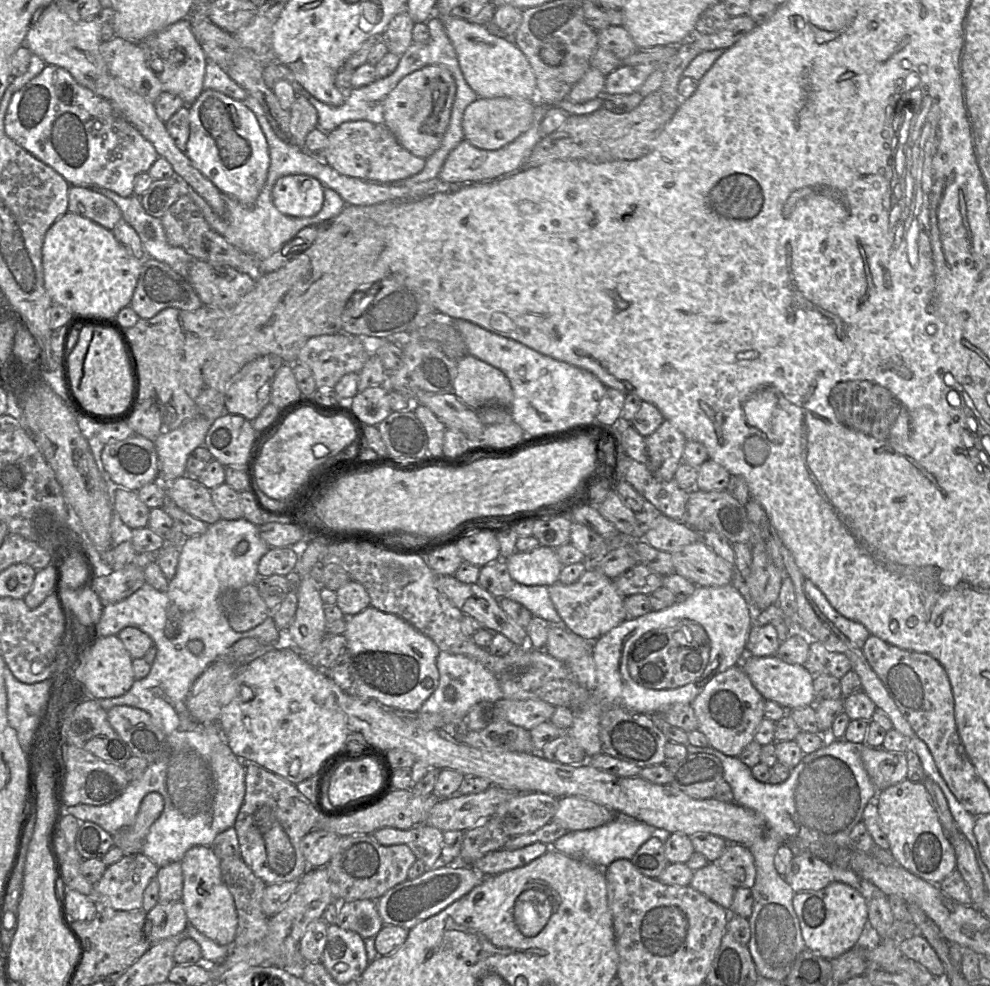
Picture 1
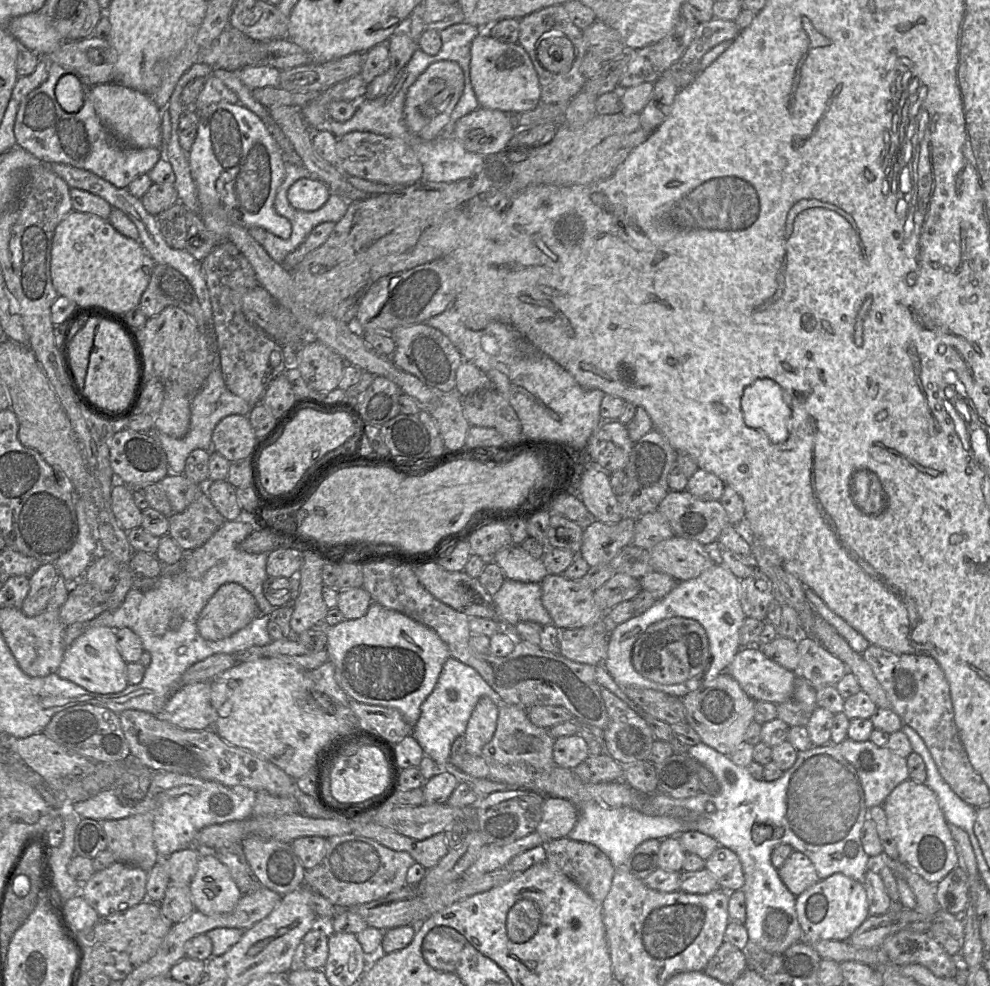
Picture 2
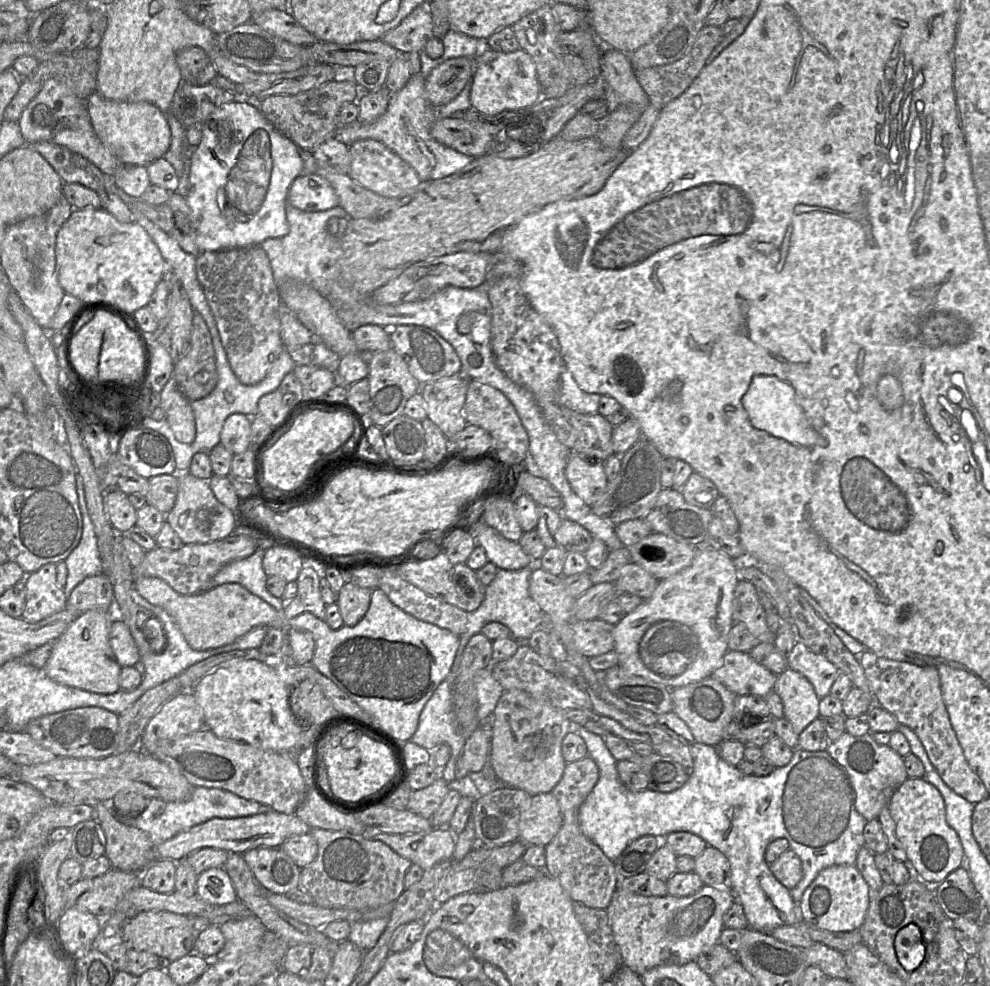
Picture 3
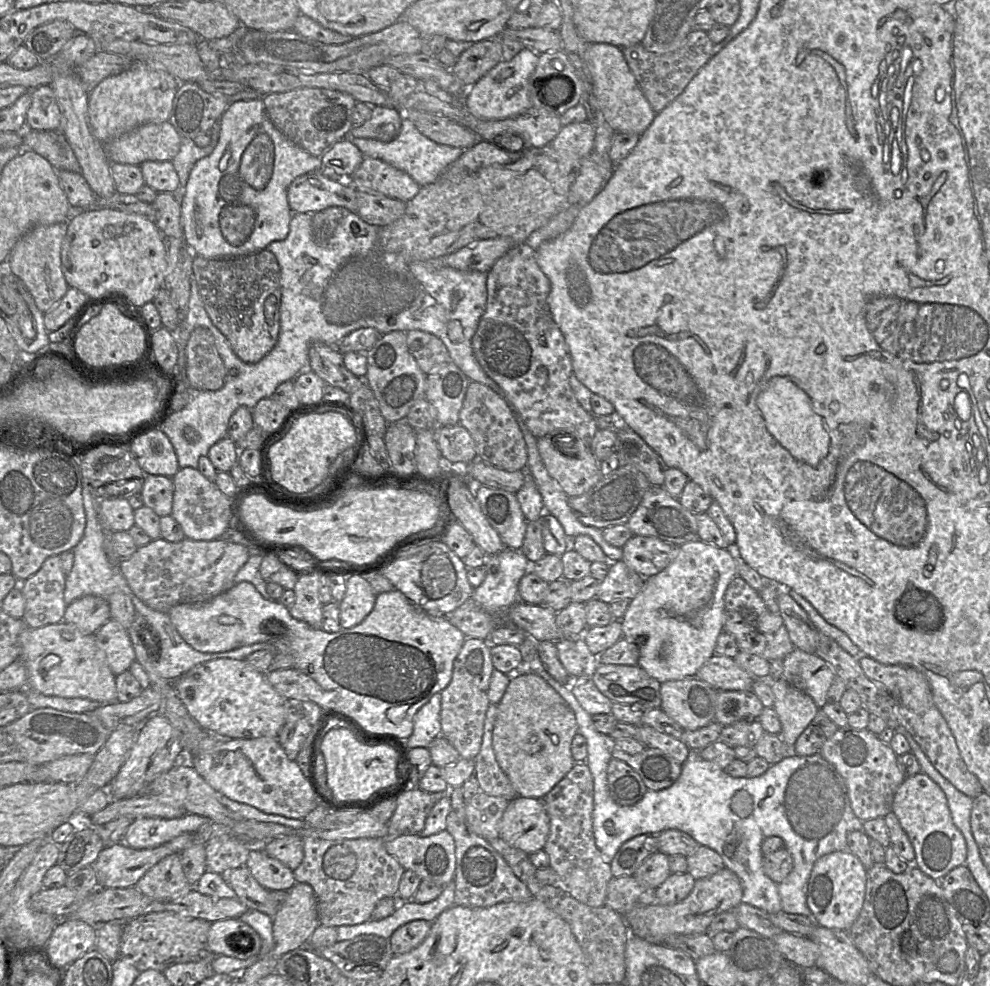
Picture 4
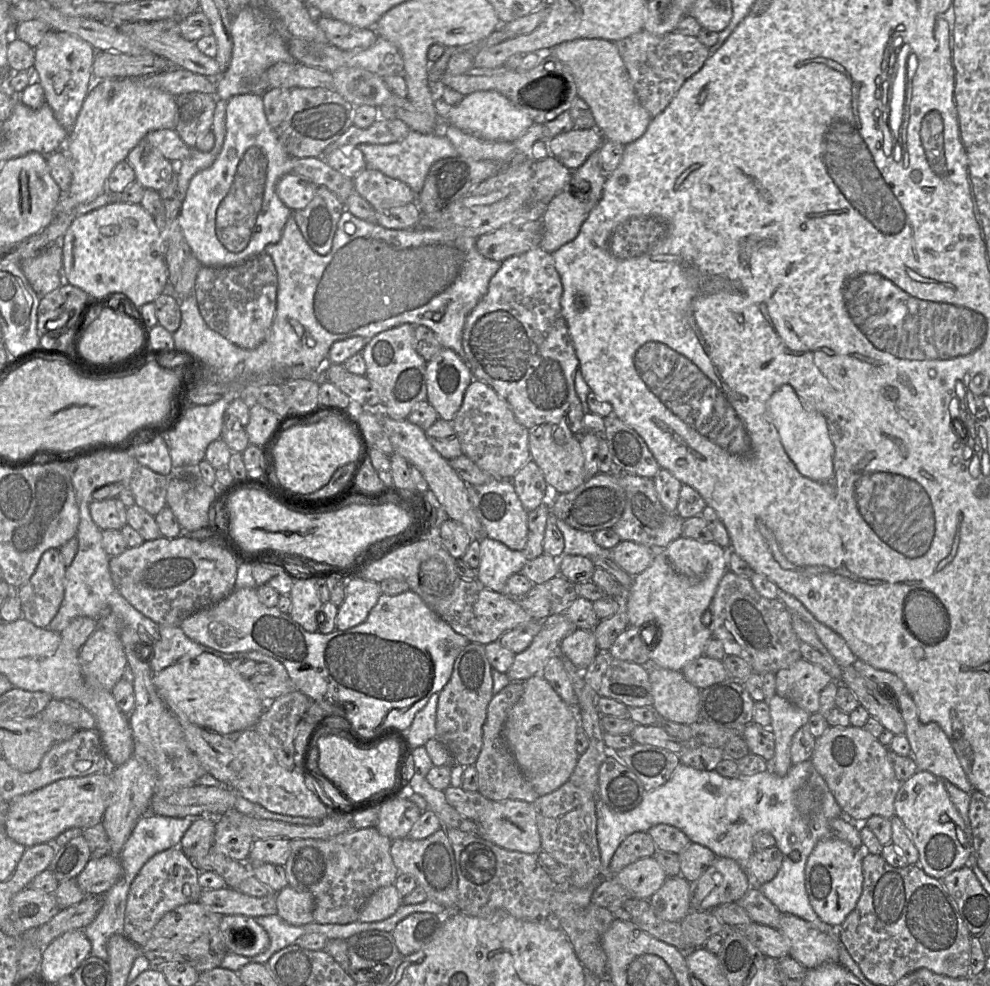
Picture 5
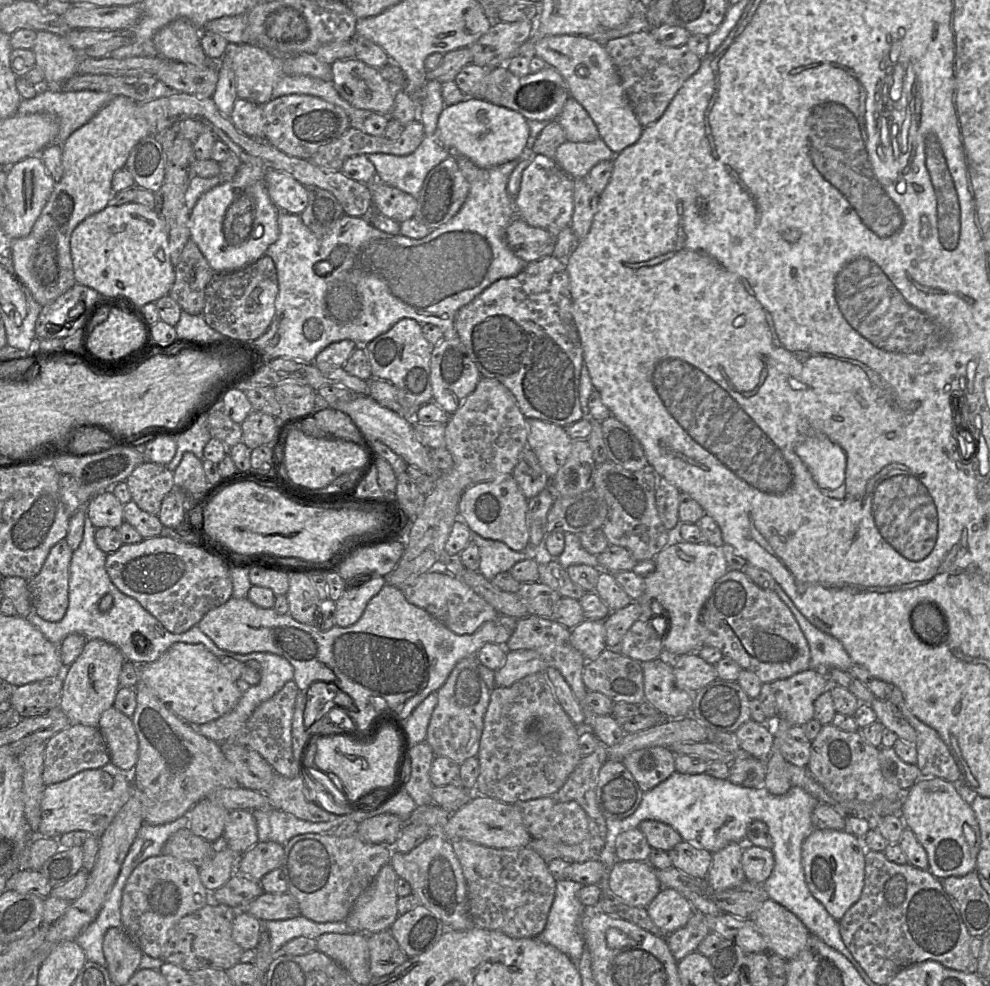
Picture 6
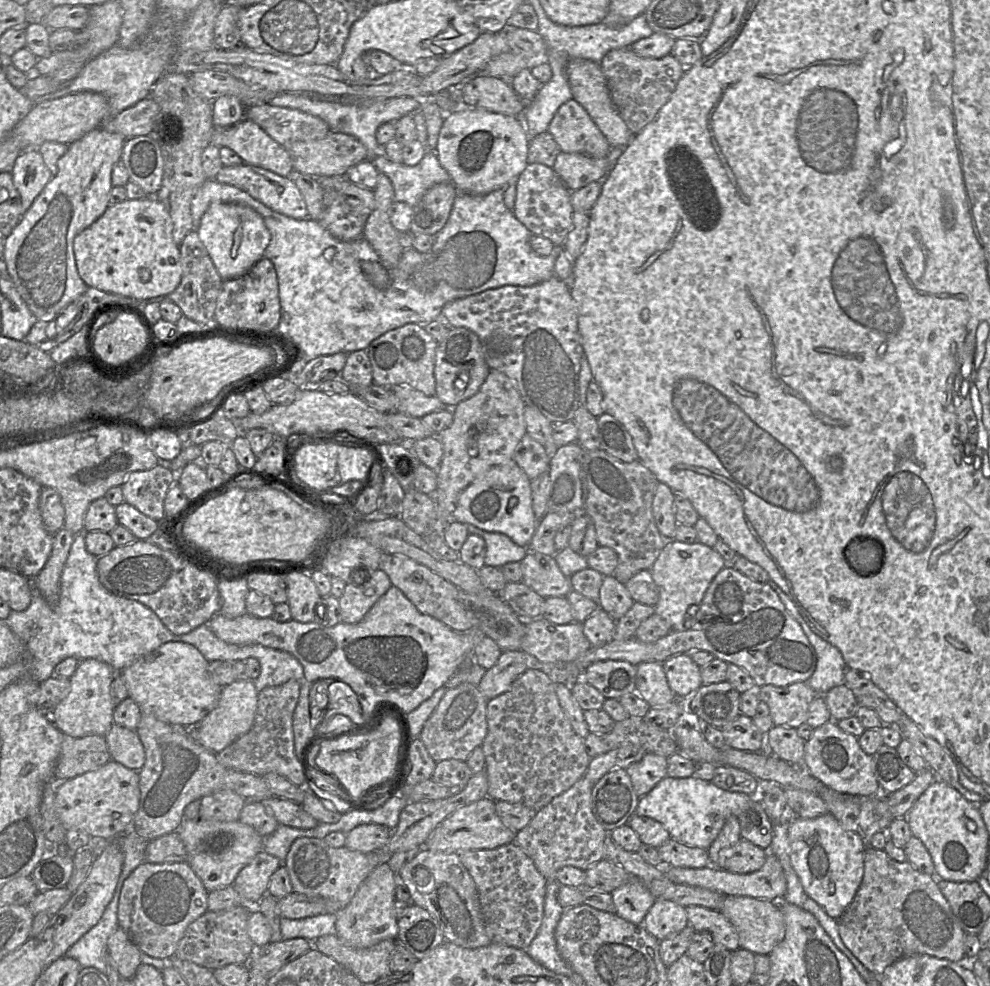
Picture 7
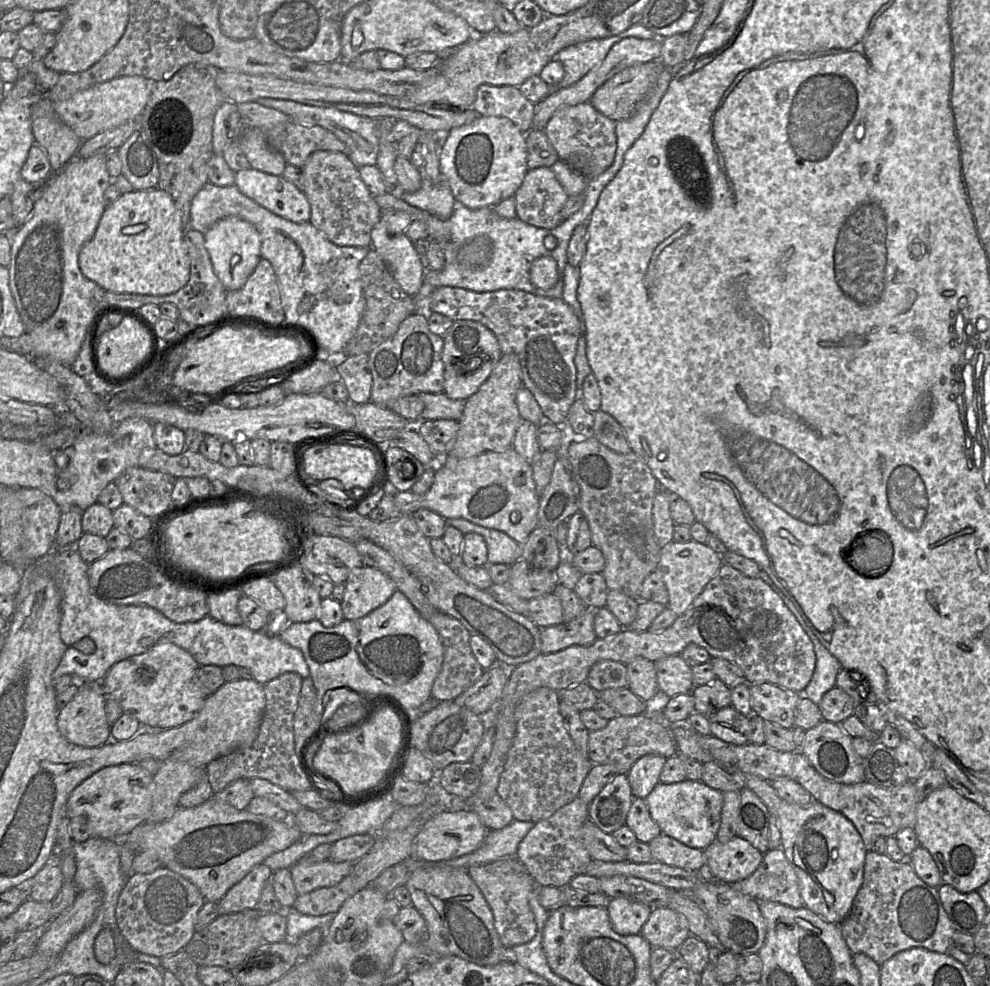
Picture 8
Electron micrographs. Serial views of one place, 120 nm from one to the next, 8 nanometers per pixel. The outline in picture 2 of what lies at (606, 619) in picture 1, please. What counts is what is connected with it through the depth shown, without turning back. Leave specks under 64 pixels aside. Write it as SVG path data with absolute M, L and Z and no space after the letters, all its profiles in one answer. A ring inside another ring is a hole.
M548 574L541 582L542 603L559 629L589 626L605 618L594 600L594 591L582 581Z

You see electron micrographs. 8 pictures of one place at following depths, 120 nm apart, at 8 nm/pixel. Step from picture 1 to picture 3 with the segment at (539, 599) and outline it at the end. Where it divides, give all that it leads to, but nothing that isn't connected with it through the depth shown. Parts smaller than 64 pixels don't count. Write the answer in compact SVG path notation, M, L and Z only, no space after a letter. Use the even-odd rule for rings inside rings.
M535 564L528 565L520 570L498 569L494 580L485 588L484 600L473 612L468 612L468 622L465 632L459 636L460 644L451 668L452 697L454 694L454 678L457 675L462 654L468 641L489 622L500 622L512 632L515 640L526 640L538 628L544 627L544 613L540 606L533 600L529 592L530 576Z

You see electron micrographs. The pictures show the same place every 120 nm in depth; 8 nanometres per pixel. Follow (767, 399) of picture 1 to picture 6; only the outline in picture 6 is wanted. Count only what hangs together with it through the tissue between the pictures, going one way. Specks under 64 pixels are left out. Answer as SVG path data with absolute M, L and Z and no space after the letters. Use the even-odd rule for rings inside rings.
M806 439L796 453L822 490L832 490L843 483L845 457L841 449L824 439Z

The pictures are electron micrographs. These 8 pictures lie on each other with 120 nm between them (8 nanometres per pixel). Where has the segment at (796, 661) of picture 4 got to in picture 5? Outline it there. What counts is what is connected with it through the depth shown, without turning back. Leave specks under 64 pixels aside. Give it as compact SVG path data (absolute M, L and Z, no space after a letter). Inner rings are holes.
M803 658L776 673L776 694L809 714L820 708L820 694L832 677Z

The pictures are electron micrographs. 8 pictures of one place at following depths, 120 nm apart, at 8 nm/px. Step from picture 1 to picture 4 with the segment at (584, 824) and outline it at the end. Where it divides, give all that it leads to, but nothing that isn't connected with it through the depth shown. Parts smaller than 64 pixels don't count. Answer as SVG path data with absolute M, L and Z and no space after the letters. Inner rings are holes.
M517 796L511 800L499 823L499 838L528 855L544 848L550 820L542 799Z

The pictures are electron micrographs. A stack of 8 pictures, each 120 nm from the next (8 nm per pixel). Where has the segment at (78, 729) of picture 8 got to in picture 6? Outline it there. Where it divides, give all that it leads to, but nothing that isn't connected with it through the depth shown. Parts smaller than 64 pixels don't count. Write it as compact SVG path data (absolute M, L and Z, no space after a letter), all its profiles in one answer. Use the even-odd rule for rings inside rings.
M101 639L87 640L81 654L64 669L59 708L72 724L97 727L101 714L114 706L119 676L126 661L120 649Z

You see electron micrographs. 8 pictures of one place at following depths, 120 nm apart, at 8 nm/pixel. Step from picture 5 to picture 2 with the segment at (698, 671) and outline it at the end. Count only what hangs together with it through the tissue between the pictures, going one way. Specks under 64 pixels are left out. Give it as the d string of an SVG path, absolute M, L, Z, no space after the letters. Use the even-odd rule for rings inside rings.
M758 646L741 648L725 672L732 676L754 701L761 700L777 705L792 700L797 673L768 658Z

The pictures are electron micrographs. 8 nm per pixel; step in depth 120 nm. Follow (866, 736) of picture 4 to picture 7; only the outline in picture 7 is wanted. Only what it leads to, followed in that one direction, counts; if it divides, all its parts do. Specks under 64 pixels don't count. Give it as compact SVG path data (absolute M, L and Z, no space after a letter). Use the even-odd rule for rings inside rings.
M834 720L814 729L806 742L802 765L823 785L837 792L861 796L889 795L881 792L872 757L862 750L858 737L843 731Z

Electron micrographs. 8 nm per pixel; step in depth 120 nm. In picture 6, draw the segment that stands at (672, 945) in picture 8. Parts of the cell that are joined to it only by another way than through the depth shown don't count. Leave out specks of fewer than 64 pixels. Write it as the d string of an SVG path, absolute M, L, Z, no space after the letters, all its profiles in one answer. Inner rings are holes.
M663 887L647 906L647 911L653 923L669 935L685 926L695 909L680 892Z

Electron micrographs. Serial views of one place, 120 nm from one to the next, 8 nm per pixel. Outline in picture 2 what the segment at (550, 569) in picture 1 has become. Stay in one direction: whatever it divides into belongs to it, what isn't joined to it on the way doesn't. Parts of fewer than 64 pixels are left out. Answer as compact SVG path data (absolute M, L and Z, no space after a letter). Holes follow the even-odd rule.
M511 544L500 549L492 561L500 566L506 579L541 583L548 575L542 558L529 554L519 545Z

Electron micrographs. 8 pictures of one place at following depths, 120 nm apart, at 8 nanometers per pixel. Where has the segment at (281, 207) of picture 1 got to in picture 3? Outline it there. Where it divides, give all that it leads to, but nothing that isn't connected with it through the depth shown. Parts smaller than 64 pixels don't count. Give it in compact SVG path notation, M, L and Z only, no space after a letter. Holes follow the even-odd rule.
M319 173L301 174L289 187L287 202L303 211L324 211L339 204L330 183Z

